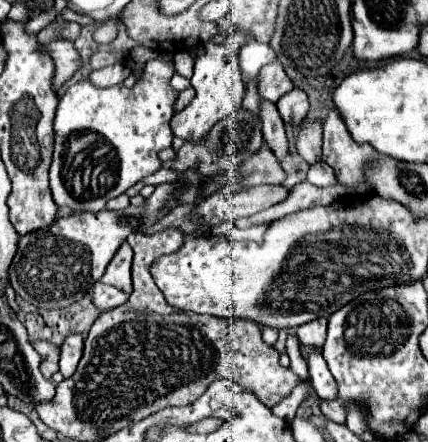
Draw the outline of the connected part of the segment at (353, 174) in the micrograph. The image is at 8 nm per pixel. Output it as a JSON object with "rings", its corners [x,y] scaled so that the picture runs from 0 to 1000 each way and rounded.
{"rings":[[[771,247],[757,274],[752,364],[785,387],[785,405],[808,419],[846,419],[864,428],[850,405],[850,373],[879,355],[879,337],[860,324],[827,324],[818,296],[790,247]]]}

